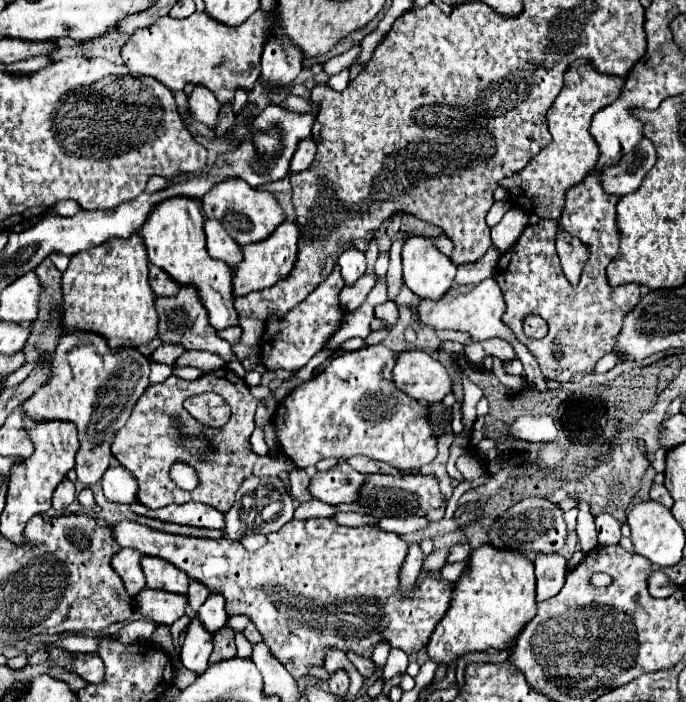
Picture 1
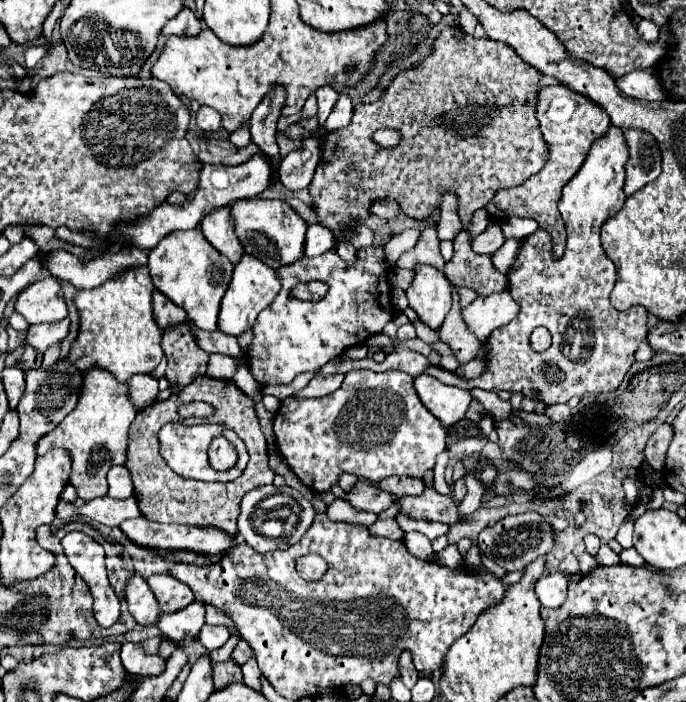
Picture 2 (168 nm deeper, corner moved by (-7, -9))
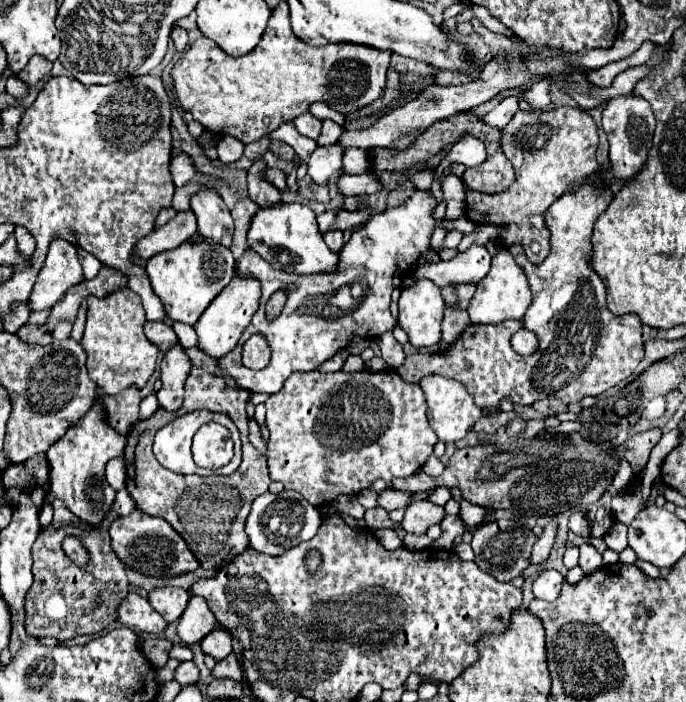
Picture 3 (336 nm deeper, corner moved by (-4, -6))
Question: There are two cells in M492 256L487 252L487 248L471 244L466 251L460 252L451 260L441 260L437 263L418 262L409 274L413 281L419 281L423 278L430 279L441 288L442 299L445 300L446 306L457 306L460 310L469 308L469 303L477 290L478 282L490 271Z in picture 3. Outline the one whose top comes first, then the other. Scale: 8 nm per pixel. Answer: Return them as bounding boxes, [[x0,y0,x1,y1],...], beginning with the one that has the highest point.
[[409,244,491,288],[441,284,477,310]]

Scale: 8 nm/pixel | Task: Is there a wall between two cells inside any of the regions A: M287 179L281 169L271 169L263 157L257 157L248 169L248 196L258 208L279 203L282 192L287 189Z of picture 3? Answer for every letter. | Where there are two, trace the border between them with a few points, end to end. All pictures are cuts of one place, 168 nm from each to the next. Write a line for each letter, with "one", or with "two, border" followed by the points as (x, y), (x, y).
A: two, border (269, 168), (265, 172), (265, 177), (282, 191)

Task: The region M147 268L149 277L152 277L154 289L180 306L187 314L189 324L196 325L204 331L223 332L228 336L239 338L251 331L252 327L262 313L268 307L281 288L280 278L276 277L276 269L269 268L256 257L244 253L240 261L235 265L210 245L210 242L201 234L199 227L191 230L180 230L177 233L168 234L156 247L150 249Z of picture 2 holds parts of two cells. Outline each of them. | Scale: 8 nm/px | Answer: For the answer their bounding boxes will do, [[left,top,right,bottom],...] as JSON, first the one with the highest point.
[[147,227,234,331],[217,253,280,338]]

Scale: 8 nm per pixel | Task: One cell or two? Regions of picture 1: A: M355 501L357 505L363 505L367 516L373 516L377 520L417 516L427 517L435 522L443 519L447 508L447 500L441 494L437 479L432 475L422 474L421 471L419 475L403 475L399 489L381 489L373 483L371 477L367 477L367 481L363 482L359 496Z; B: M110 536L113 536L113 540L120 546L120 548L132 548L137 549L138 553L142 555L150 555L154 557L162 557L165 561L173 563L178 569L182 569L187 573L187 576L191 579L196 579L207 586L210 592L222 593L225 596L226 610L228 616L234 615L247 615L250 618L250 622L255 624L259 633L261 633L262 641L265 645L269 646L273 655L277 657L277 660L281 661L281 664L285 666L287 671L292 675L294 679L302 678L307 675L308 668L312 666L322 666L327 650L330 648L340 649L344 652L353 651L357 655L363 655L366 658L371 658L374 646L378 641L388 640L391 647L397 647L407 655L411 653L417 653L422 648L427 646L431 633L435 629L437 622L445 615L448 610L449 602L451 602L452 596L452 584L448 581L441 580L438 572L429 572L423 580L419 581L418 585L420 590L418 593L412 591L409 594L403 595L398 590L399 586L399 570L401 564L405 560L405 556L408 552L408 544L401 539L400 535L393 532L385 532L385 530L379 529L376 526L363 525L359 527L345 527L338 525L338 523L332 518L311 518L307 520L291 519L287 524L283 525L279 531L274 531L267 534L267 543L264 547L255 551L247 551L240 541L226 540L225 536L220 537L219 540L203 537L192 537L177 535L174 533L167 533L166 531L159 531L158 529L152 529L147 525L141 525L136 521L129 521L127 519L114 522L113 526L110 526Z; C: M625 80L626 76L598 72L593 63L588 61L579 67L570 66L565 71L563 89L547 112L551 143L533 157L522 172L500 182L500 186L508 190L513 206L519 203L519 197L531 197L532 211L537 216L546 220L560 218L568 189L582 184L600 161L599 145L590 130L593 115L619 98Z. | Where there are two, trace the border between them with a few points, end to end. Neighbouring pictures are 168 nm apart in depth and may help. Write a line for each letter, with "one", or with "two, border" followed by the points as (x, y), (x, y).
A: one
B: one
C: one

